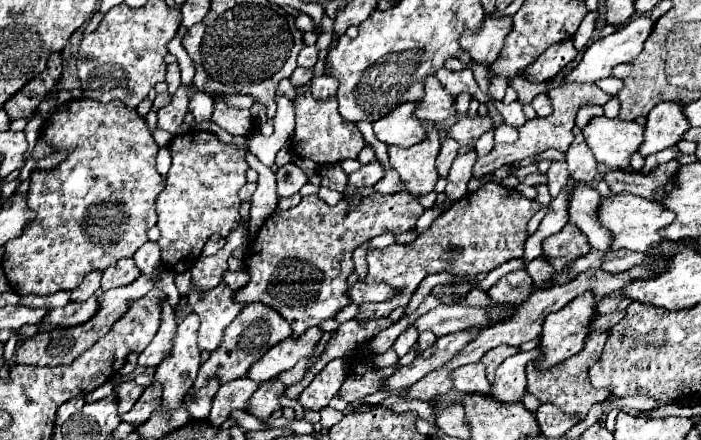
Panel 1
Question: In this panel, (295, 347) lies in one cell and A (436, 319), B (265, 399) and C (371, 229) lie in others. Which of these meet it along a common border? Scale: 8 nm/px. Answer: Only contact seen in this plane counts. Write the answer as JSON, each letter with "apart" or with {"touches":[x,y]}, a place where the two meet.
{"A":"apart","B":{"touches":[268,380]},"C":{"touches":[304,331]}}

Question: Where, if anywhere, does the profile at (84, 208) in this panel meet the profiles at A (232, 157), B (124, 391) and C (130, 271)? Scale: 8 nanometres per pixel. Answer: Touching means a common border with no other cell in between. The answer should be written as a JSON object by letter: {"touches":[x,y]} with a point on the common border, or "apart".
{"A":{"touches":[156,199]},"B":"apart","C":{"touches":[117,262]}}

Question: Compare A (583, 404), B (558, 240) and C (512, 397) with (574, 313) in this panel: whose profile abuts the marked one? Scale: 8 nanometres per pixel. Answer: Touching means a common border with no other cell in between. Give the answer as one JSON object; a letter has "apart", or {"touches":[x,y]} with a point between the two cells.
{"A":{"touches":[564,359]},"B":"apart","C":{"touches":[538,355]}}

